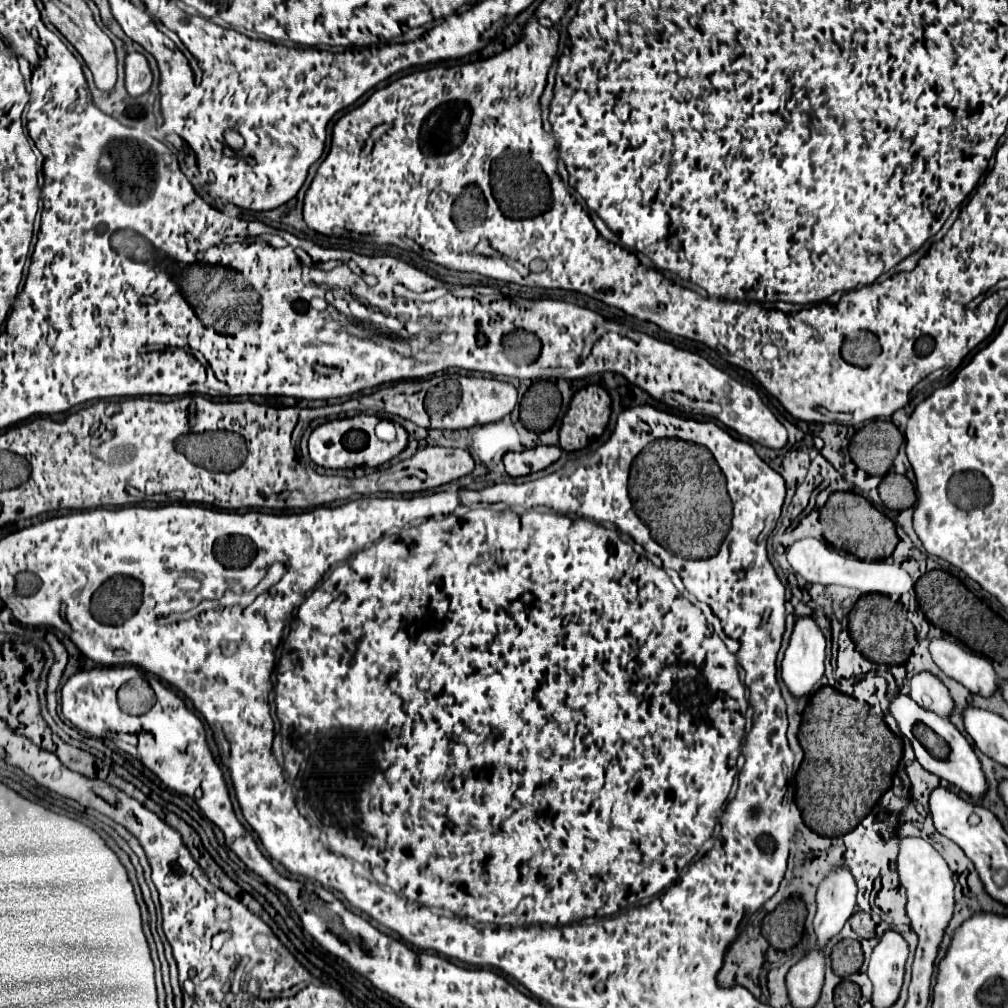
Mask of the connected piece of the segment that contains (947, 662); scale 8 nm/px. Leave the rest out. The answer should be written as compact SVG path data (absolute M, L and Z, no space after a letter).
M929 638L933 662L953 680L979 696L991 696L997 690L997 674L985 656L979 656L955 640Z

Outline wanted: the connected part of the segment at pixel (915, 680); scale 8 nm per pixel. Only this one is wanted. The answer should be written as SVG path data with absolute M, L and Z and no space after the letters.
M917 672L909 680L909 696L921 706L927 708L939 716L949 716L953 710L953 700L949 696L949 690L943 686L943 682L933 676L931 672Z

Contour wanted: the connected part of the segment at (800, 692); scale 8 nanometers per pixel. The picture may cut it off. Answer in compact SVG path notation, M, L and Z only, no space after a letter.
M797 616L785 658L781 664L781 676L793 696L811 696L817 690L817 684L825 672L825 636L817 622L811 616Z

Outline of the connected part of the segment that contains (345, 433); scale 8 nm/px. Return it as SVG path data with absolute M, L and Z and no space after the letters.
M359 414L353 418L343 418L343 420L331 420L327 424L321 424L315 428L309 436L309 454L311 460L323 468L355 468L364 466L375 468L381 466L383 462L395 458L407 448L409 434L403 426L397 426L397 440L395 442L381 442L375 436L375 426L379 418L377 416L367 416Z

